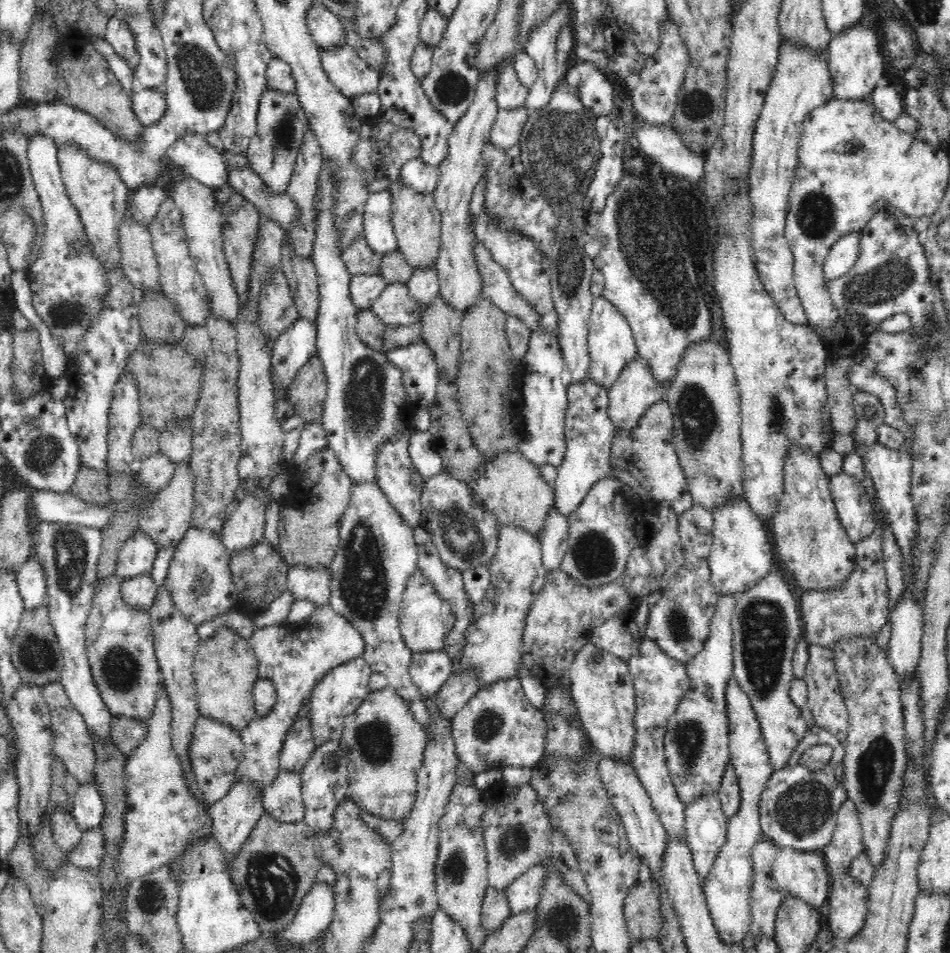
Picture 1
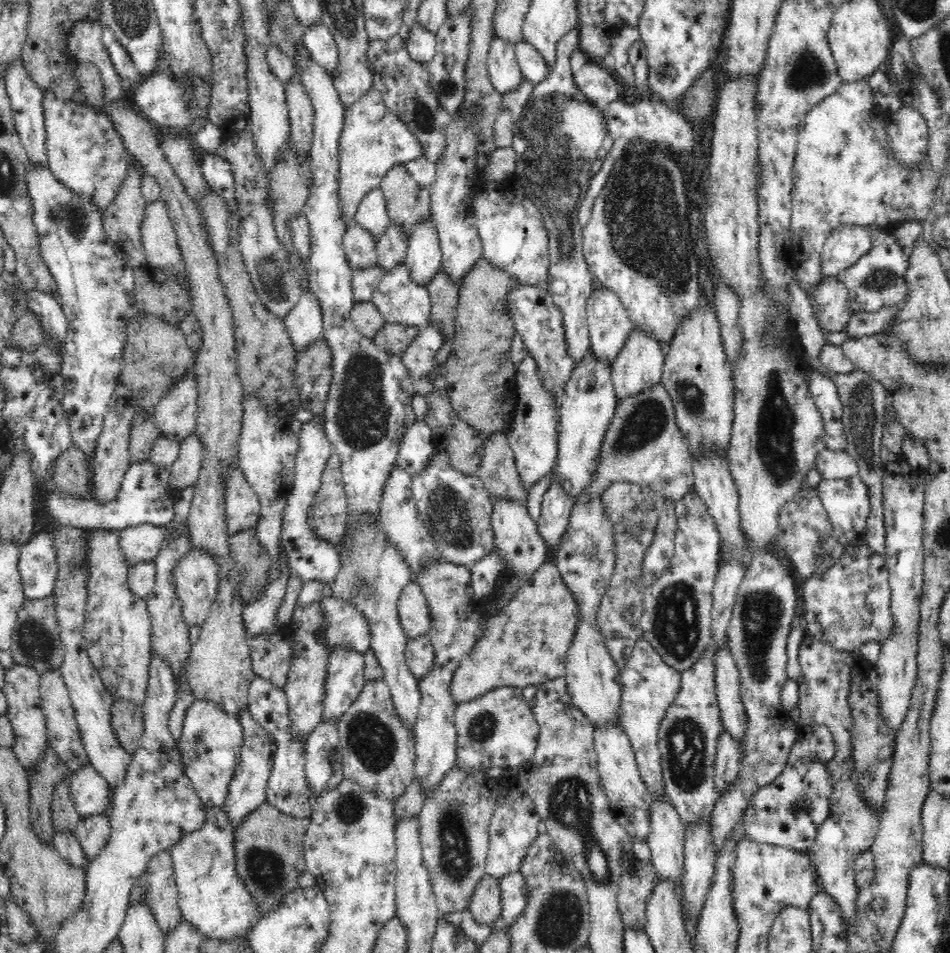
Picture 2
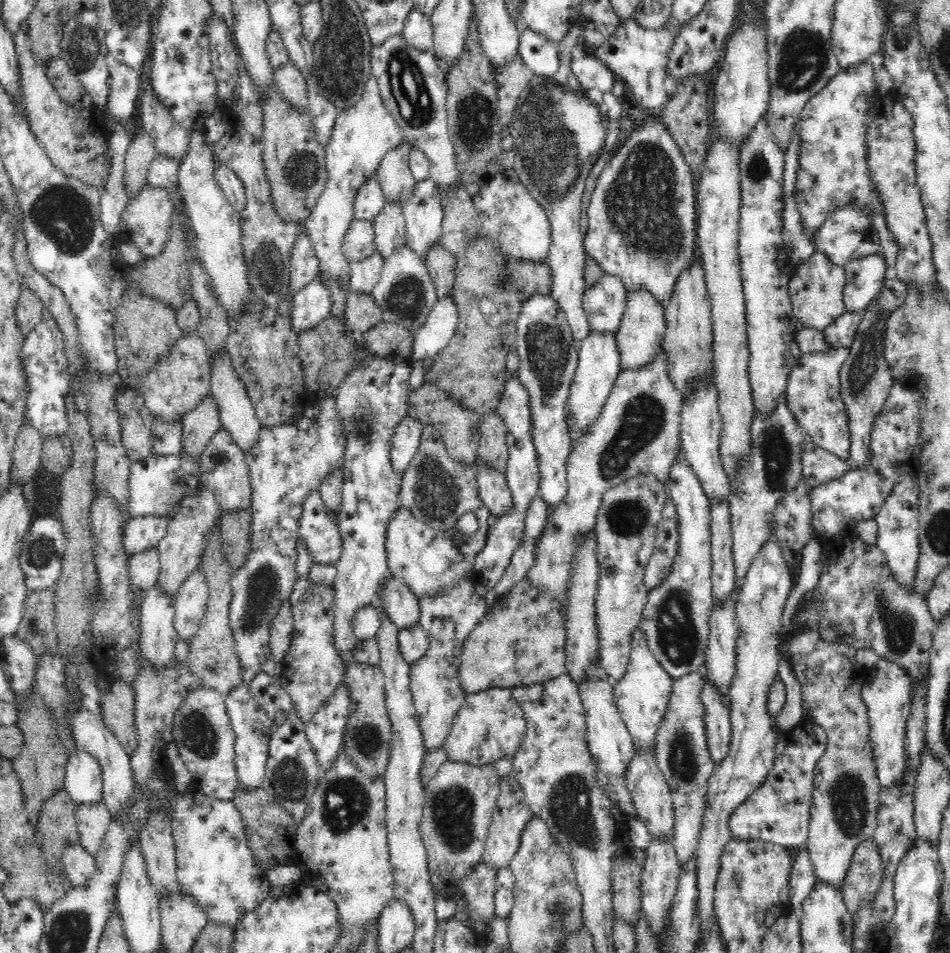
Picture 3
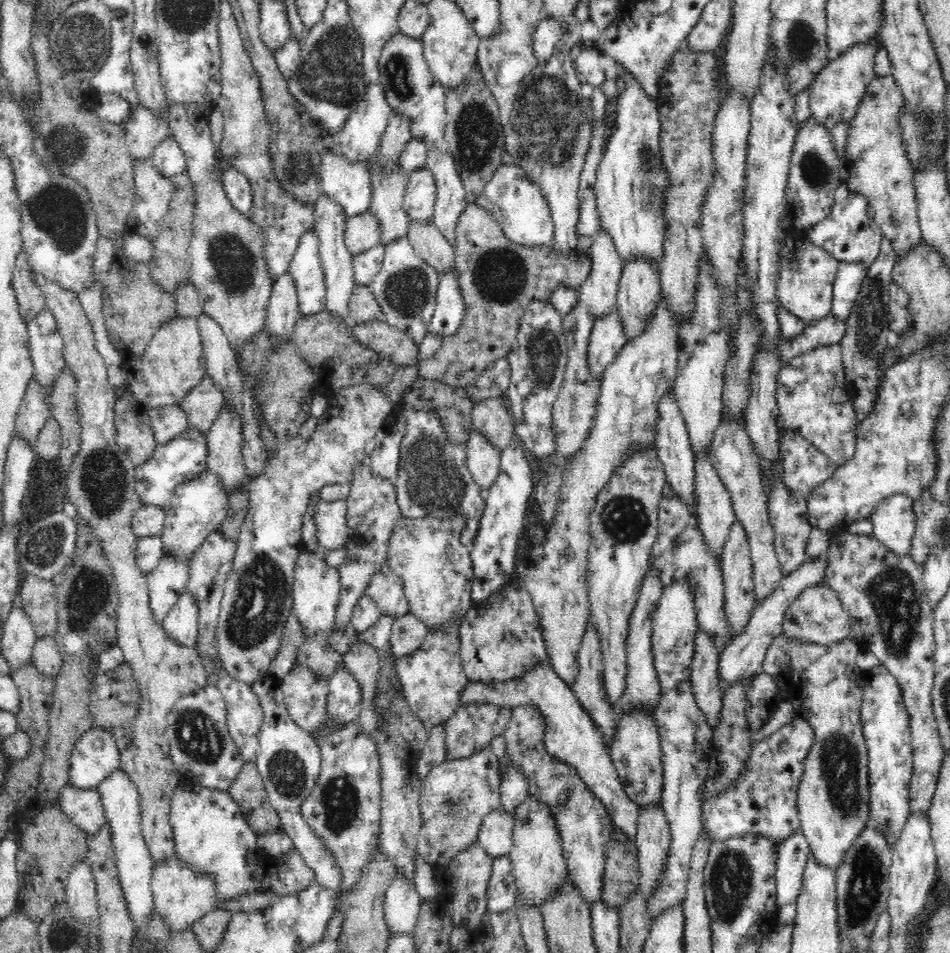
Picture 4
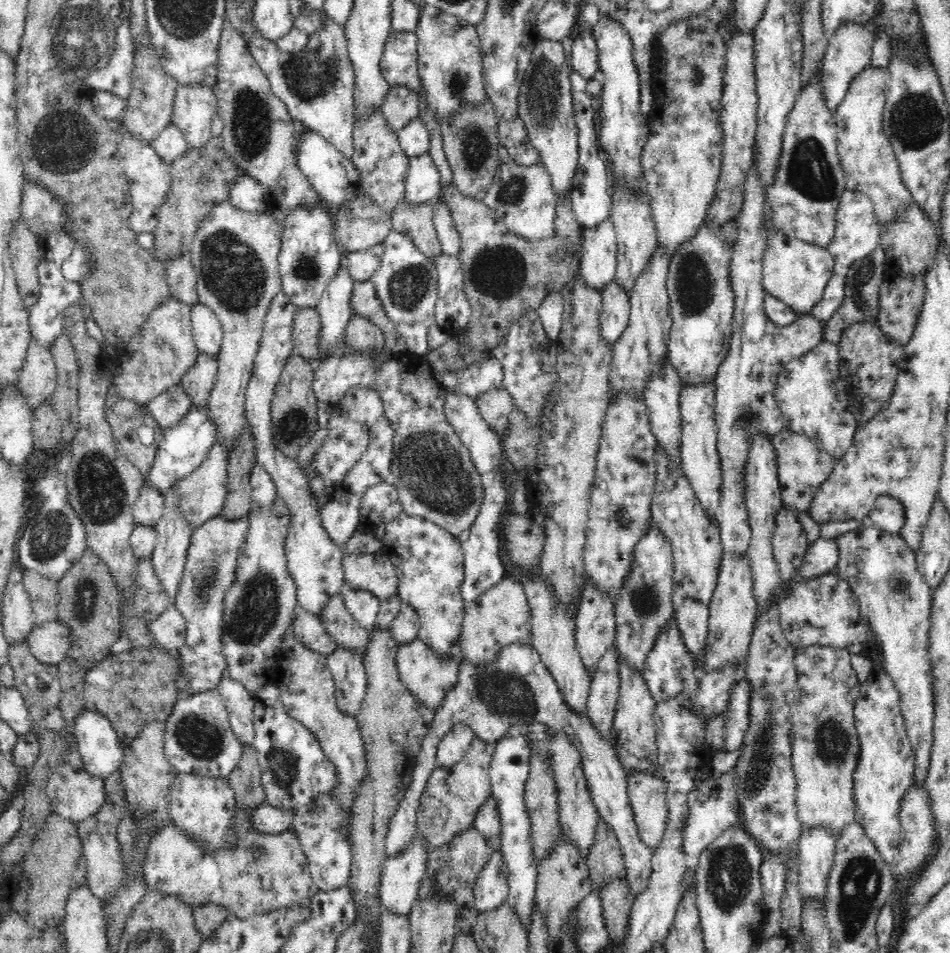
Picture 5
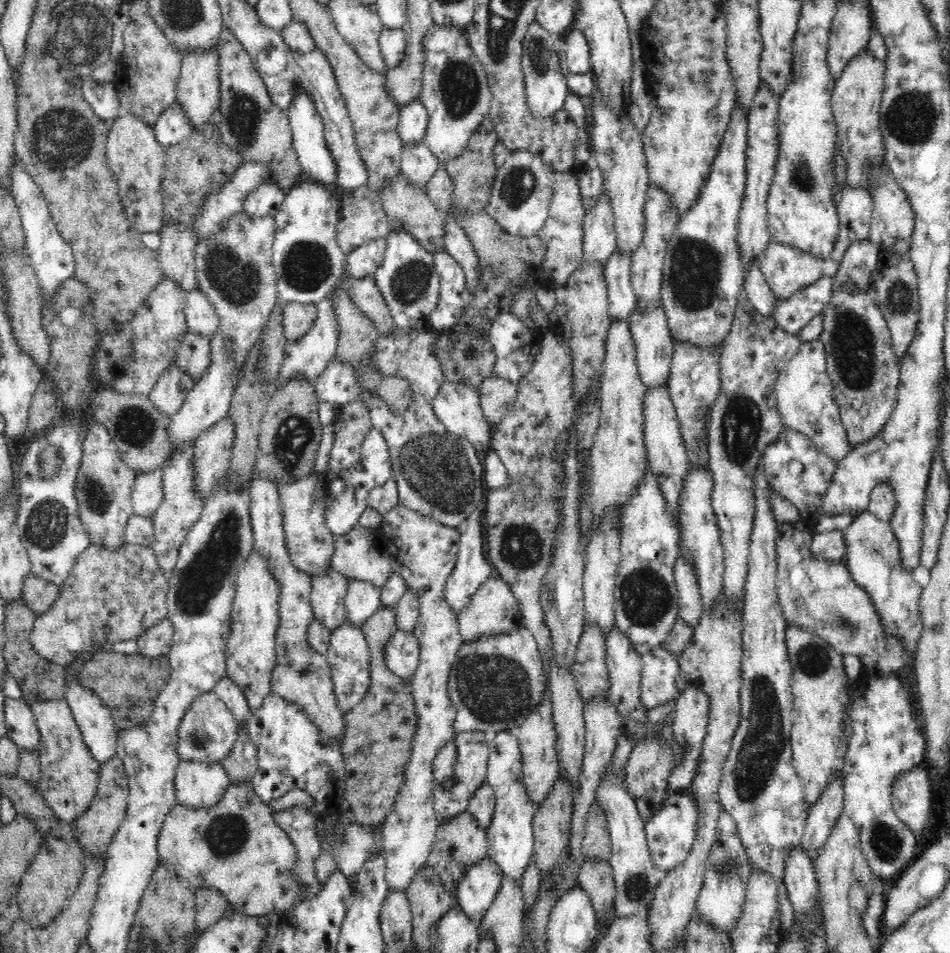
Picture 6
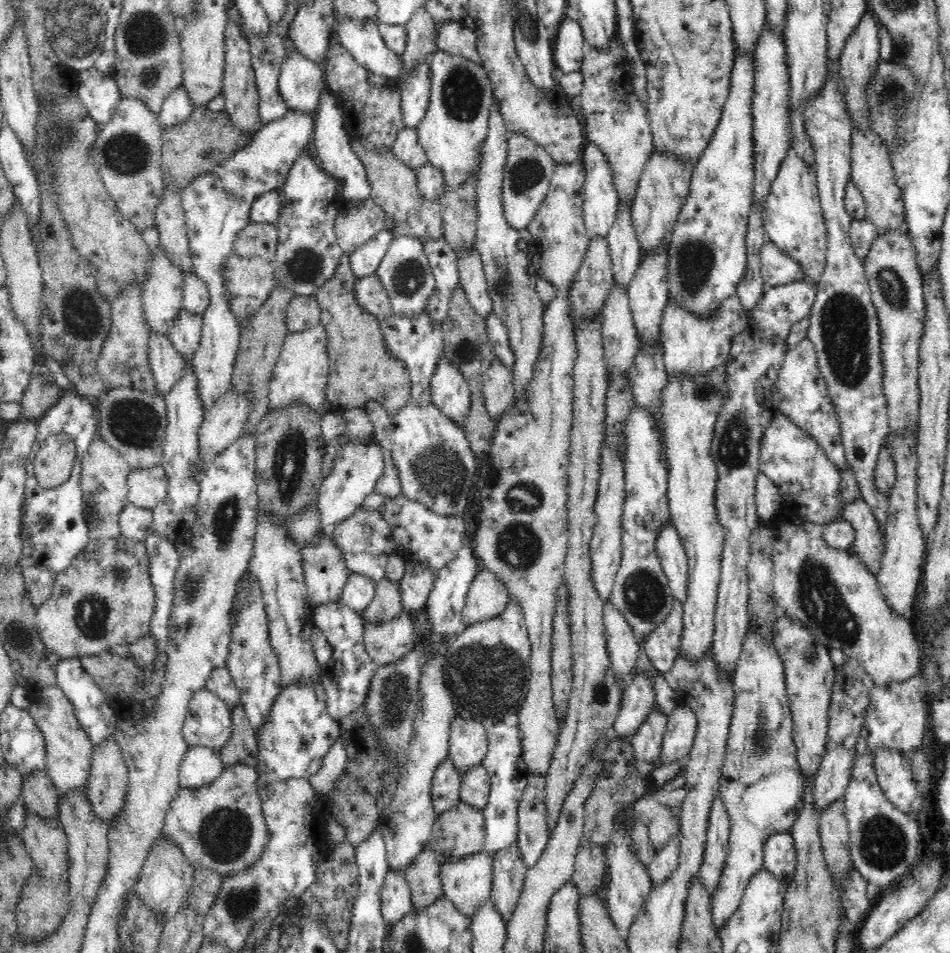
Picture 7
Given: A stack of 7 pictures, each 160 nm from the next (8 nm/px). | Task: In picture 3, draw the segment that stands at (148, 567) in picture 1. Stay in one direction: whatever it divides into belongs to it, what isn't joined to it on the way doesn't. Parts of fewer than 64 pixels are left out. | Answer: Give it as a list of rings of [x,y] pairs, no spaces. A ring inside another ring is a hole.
[[[156,515],[132,517],[124,525],[123,546],[129,557],[157,547],[167,533],[167,518]]]

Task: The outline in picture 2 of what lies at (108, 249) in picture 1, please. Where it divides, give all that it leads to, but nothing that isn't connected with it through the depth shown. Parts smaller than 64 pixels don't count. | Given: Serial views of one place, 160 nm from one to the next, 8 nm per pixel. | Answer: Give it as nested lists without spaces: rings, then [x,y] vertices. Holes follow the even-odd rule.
[[[52,89],[43,92],[48,166],[65,187],[83,201],[94,203],[102,212],[117,197],[120,185],[127,177],[130,156],[122,137],[106,113],[80,103],[68,103],[55,96]]]

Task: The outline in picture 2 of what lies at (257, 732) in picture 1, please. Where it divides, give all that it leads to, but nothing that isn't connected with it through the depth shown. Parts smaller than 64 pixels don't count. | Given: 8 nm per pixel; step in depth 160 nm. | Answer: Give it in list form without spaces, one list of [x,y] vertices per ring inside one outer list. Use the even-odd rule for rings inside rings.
[[[334,597],[323,598],[320,603],[324,611],[320,632],[324,633],[324,641],[330,652],[336,645],[354,649],[362,654],[370,649],[368,619],[358,611],[354,603]],[[287,631],[264,632],[248,638],[253,671],[281,689],[286,684],[295,650],[287,644]]]

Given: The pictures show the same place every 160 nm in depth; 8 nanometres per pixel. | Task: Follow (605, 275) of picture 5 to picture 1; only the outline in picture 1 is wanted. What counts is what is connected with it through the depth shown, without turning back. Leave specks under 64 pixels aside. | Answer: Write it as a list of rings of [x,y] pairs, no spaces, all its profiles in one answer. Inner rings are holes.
[[[603,296],[593,297],[588,326],[587,341],[591,360],[589,366],[590,377],[600,386],[609,389],[620,376],[620,371],[624,368],[624,365],[637,355],[637,344],[626,317]]]

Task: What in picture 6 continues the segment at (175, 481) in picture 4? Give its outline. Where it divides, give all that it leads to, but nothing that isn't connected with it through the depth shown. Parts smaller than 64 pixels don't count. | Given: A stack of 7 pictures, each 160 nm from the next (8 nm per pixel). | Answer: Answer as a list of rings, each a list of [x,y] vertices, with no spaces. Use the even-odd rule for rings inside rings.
[[[222,331],[218,332],[209,340],[211,348],[211,364],[206,372],[193,384],[192,390],[188,392],[184,404],[180,410],[171,417],[169,427],[169,438],[173,446],[173,452],[194,448],[200,434],[216,426],[225,416],[229,416],[231,400],[234,394],[234,361],[228,353],[228,347],[224,343]]]

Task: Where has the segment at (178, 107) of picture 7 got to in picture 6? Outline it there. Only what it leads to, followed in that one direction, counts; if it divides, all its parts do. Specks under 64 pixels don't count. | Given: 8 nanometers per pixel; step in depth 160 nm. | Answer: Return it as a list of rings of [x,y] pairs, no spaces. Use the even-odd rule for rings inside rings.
[[[180,103],[164,110],[153,127],[156,139],[164,148],[181,143],[193,131]]]

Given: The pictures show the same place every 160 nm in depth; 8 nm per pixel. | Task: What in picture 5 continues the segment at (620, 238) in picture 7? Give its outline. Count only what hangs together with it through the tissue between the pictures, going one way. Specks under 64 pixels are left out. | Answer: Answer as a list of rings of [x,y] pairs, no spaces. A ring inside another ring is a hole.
[[[615,278],[603,288],[601,295],[600,333],[606,342],[613,346],[628,326],[631,313],[630,299],[628,293],[624,293],[624,287],[620,287],[620,283],[616,283]]]

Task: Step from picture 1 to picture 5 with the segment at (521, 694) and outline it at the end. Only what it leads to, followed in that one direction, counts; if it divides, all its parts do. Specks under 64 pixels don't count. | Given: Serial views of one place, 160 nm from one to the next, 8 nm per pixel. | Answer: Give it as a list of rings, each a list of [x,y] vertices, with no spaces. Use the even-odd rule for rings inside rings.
[[[456,724],[444,735],[436,751],[436,771],[441,774],[454,766],[467,753],[475,732],[467,724]]]

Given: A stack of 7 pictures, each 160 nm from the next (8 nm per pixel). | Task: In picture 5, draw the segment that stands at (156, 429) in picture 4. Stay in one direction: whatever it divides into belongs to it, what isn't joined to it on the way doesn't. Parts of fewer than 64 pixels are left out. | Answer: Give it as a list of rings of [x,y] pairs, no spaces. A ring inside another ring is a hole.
[[[182,383],[171,386],[162,394],[156,396],[148,403],[150,414],[158,421],[159,426],[166,430],[174,426],[188,410],[191,409],[192,399],[184,391]]]

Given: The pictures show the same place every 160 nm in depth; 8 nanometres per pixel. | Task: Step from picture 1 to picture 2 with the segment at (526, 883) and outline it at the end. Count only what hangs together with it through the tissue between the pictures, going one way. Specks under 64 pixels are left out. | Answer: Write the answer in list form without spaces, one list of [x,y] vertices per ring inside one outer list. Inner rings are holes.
[[[518,870],[499,878],[501,890],[501,925],[509,926],[526,910],[527,886],[523,874]]]

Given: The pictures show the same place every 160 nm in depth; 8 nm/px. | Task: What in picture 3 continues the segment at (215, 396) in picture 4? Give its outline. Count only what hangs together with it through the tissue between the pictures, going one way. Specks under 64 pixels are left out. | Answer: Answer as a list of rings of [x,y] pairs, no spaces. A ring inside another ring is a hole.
[[[210,392],[180,421],[183,427],[182,452],[197,458],[204,454],[212,436],[223,428],[219,406]]]

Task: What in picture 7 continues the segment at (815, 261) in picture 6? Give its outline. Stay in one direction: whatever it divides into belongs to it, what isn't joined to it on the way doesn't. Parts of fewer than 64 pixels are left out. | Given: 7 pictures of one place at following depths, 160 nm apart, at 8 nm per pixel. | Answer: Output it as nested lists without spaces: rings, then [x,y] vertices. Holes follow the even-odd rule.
[[[765,240],[759,257],[766,286],[787,285],[794,281],[805,280],[800,265],[774,243]]]

